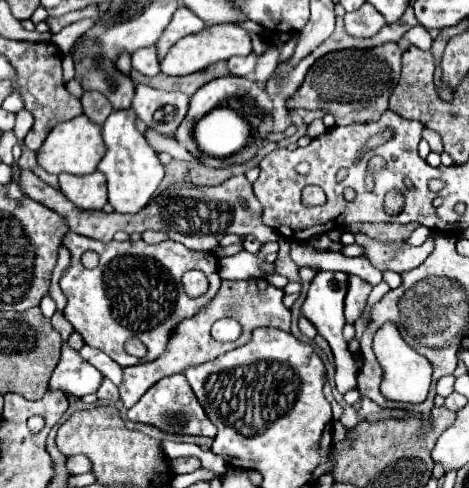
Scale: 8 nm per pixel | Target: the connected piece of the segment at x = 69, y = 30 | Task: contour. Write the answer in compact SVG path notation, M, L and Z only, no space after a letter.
M83 19L63 28L59 33L51 37L62 54L66 54L76 40L94 25L94 19Z

